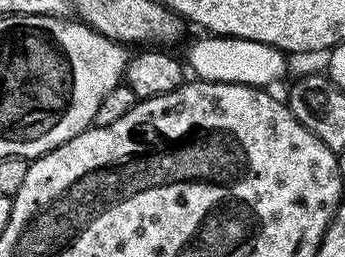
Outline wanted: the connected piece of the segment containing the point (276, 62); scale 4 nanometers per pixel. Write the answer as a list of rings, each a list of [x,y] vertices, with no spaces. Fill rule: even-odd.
[[[202,34],[190,44],[184,55],[185,63],[199,80],[211,80],[217,84],[246,84],[249,88],[269,89],[286,72],[287,53],[264,42],[252,42],[235,36]]]

